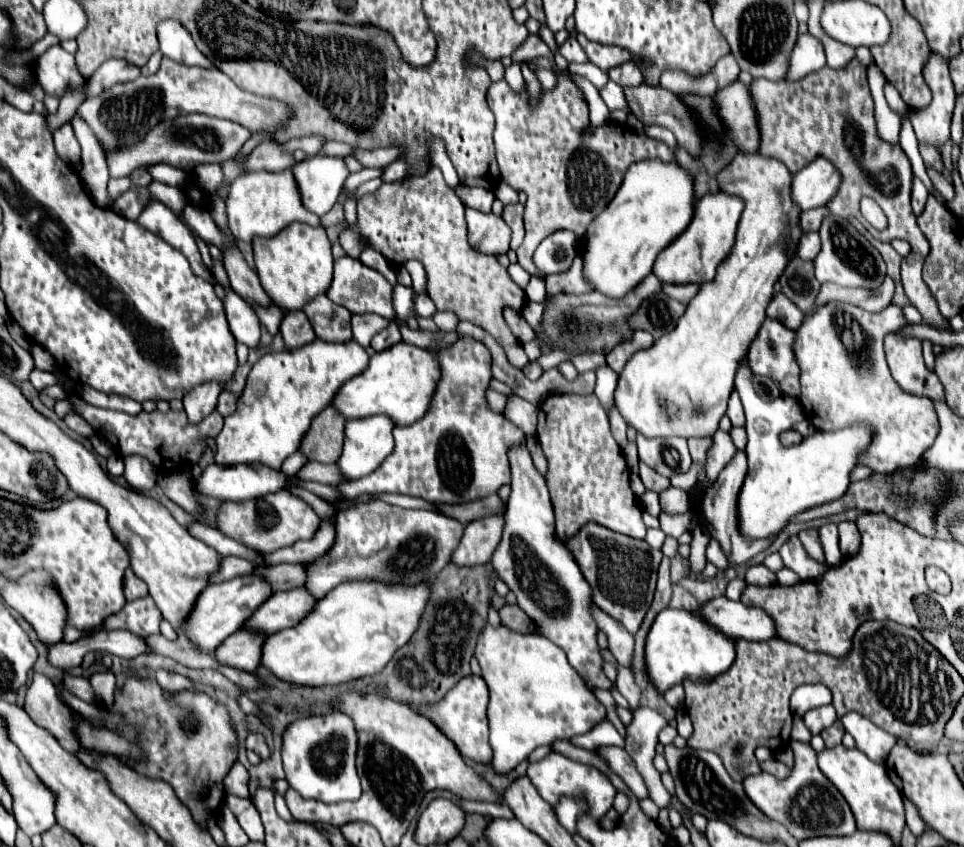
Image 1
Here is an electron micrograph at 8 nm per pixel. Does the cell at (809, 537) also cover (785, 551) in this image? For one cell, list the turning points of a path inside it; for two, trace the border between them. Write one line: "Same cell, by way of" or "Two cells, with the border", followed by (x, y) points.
Two cells, with the border (798, 536), (806, 554), (816, 560), (816, 562), (827, 566)

